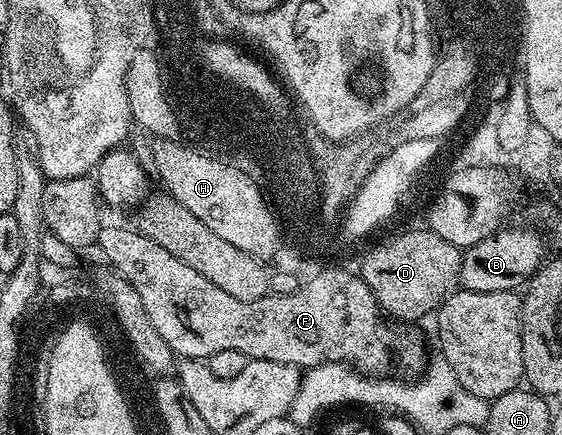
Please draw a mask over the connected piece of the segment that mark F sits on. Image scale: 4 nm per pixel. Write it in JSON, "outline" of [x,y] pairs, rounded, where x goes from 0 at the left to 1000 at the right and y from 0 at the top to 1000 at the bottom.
{"outline":[[[183,520],[181,533],[174,538],[171,561],[173,575],[181,575],[181,586],[190,595],[194,611],[208,623],[212,632],[221,634],[235,655],[235,664],[242,664],[242,674],[249,674],[249,692],[256,701],[256,720],[263,720],[263,738],[270,738],[270,747],[278,747],[278,766],[285,766],[285,775],[292,775],[292,784],[299,784],[299,793],[308,802],[311,818],[327,825],[358,825],[370,830],[377,821],[377,811],[393,811],[399,802],[420,802],[420,811],[434,811],[440,825],[468,825],[470,830],[498,830],[505,839],[520,839],[532,848],[550,848],[566,844],[573,834],[614,834],[630,839],[635,825],[653,825],[658,834],[674,834],[676,841],[694,841],[703,864],[730,867],[738,857],[749,855],[754,844],[754,828],[760,823],[758,807],[751,800],[751,779],[737,761],[728,761],[728,749],[698,747],[705,752],[685,752],[680,745],[683,736],[681,717],[667,694],[658,694],[658,678],[651,674],[651,660],[637,644],[625,641],[623,632],[609,630],[603,623],[591,623],[585,630],[566,634],[566,641],[552,651],[543,669],[534,669],[530,678],[521,678],[514,687],[472,687],[472,694],[452,697],[450,703],[431,703],[420,685],[409,676],[399,674],[399,664],[384,664],[384,655],[377,655],[377,646],[370,646],[370,637],[356,637],[356,628],[349,628],[349,618],[342,618],[342,609],[327,609],[327,600],[320,600],[313,591],[306,591],[306,582],[299,582],[299,572],[285,572],[285,563],[278,563],[278,554],[270,554],[263,545],[256,545],[244,526],[231,531],[224,522],[196,522]]]}

